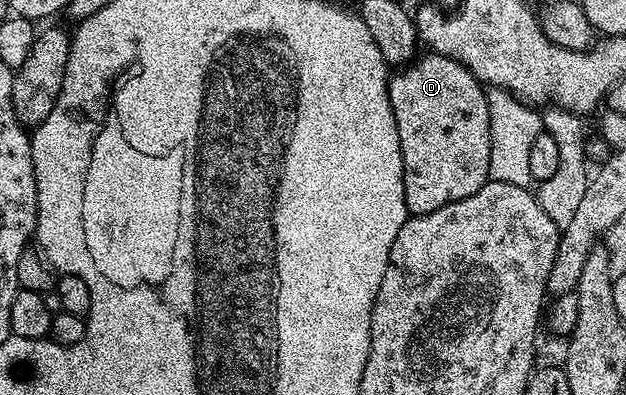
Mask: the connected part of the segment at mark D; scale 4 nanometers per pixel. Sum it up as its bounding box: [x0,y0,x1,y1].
[388,53,492,216]

